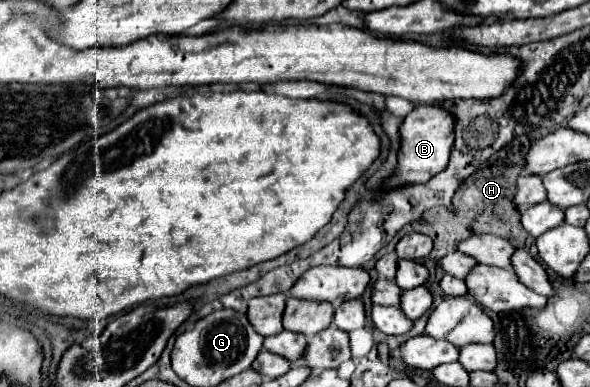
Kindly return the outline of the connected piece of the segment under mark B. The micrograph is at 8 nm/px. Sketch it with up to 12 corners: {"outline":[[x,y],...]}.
{"outline":[[416,105],[400,125],[396,171],[380,189],[446,169],[454,119]]}

